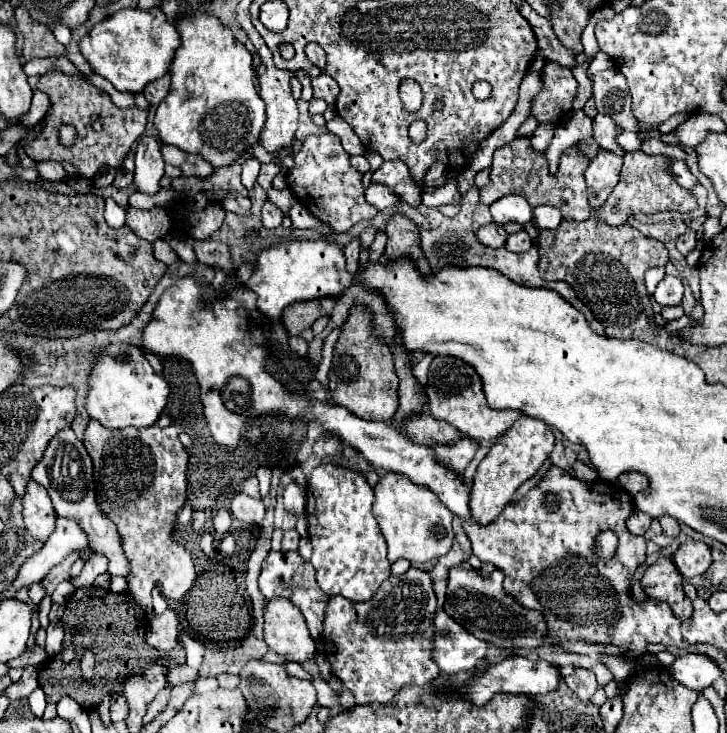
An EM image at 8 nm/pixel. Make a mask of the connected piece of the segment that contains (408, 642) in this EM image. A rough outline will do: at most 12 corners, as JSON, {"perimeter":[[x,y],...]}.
{"perimeter":[[426,571],[370,601],[332,595],[324,655],[356,703],[428,685],[436,595]]}

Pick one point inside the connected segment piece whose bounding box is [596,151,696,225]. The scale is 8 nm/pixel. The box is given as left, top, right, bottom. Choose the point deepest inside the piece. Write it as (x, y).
(645, 185)

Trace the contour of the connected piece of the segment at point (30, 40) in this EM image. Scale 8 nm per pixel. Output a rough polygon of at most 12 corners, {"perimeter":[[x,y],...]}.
{"perimeter":[[16,7],[18,29],[24,35],[22,56],[58,58],[64,47],[46,25]]}

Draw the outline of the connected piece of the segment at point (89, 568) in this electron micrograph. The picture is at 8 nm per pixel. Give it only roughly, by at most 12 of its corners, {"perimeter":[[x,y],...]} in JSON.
{"perimeter":[[94,555],[84,563],[72,583],[90,587],[100,573],[106,573],[108,559]]}

